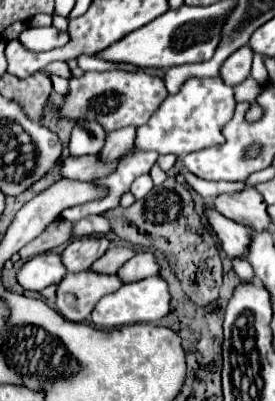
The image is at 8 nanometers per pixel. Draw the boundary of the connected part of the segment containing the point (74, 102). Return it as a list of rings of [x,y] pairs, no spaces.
[[[110,71],[110,73],[86,73],[82,77],[70,79],[70,89],[62,97],[50,97],[52,107],[60,119],[78,121],[78,115],[86,121],[100,121],[106,133],[122,127],[140,127],[156,109],[160,101],[168,97],[164,81],[158,77],[150,77],[146,73],[126,73],[126,71]]]

